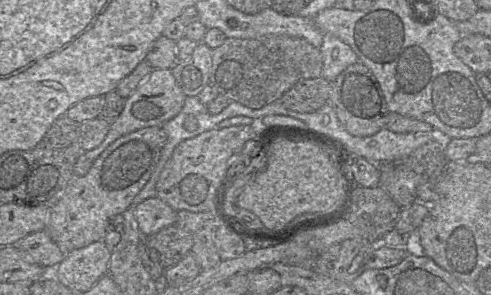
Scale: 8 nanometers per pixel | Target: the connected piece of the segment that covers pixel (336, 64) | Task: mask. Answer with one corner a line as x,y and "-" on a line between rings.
323,34
320,52
323,59
322,78
328,81
335,80
348,66
358,62
354,51
331,34

